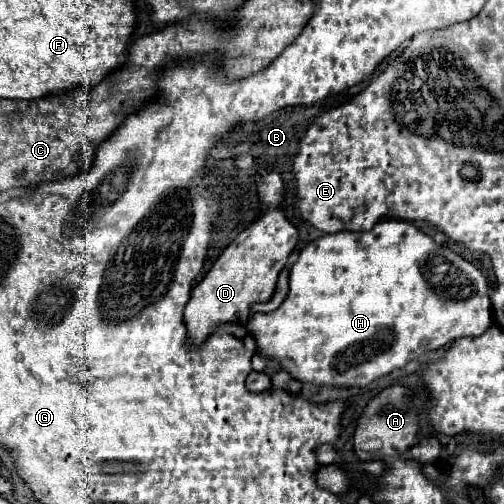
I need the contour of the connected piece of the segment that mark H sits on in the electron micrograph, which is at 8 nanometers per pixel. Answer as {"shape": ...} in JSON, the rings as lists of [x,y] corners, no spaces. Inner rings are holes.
{"shape":[[[381,221],[365,233],[353,233],[353,231],[339,231],[333,235],[323,235],[311,243],[305,245],[305,249],[299,253],[299,259],[291,267],[289,275],[289,293],[279,309],[271,313],[255,313],[247,321],[247,329],[255,335],[257,341],[257,353],[267,357],[269,361],[277,361],[293,379],[301,383],[313,383],[313,385],[333,385],[333,387],[365,387],[371,385],[375,379],[389,375],[391,371],[405,367],[407,361],[417,359],[419,355],[445,347],[447,343],[453,343],[461,337],[479,337],[487,331],[487,327],[493,325],[493,313],[491,313],[491,299],[487,293],[487,281],[481,275],[477,267],[473,267],[469,261],[459,257],[447,247],[437,245],[429,235],[421,233],[415,225],[407,221]]]}

